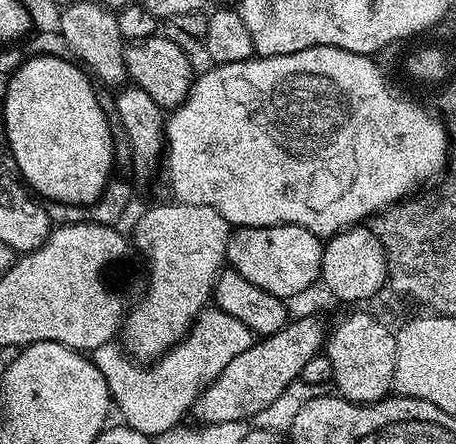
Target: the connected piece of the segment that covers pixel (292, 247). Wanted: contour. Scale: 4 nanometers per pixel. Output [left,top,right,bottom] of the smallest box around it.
[226,225,323,299]

